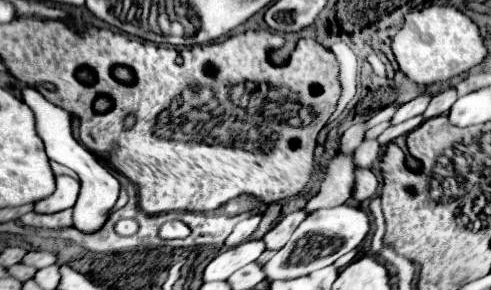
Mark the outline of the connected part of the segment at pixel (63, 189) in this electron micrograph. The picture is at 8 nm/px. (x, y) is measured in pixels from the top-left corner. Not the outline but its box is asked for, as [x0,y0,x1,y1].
[34,175,80,213]

